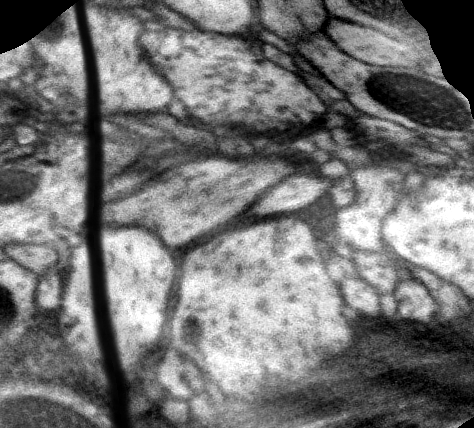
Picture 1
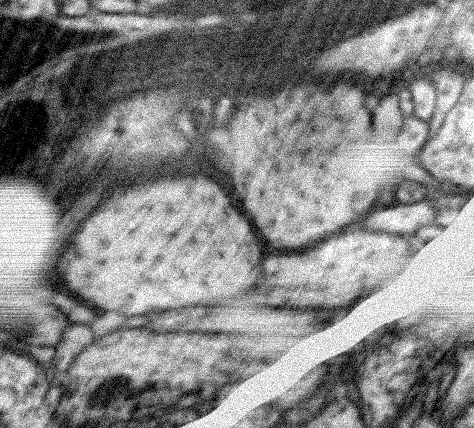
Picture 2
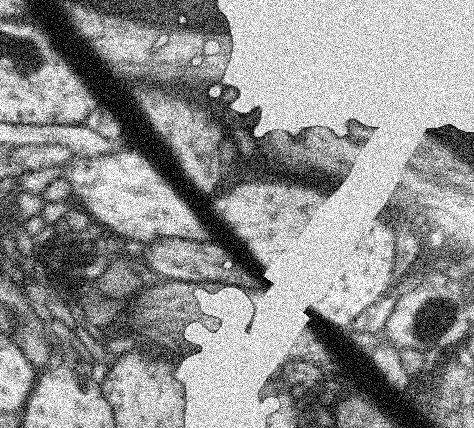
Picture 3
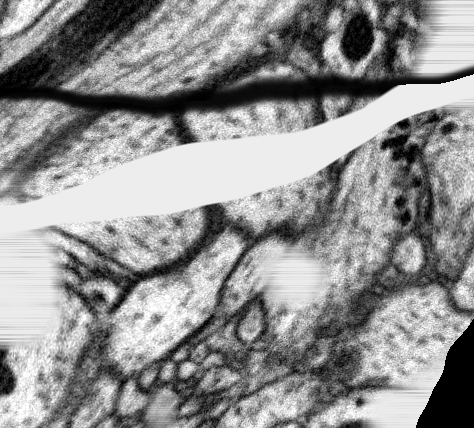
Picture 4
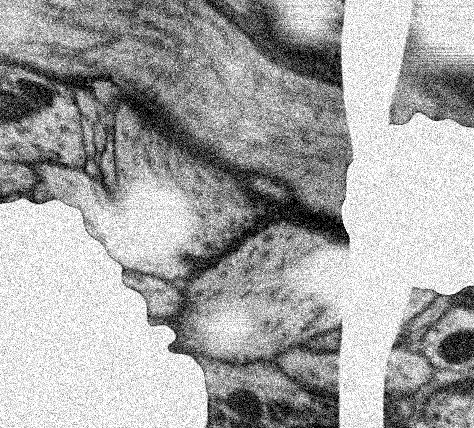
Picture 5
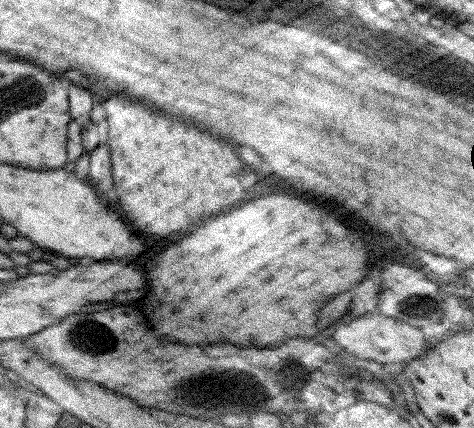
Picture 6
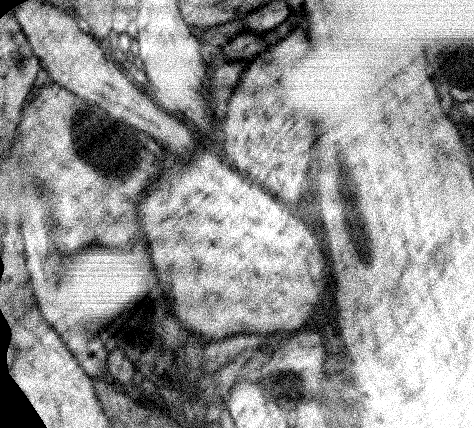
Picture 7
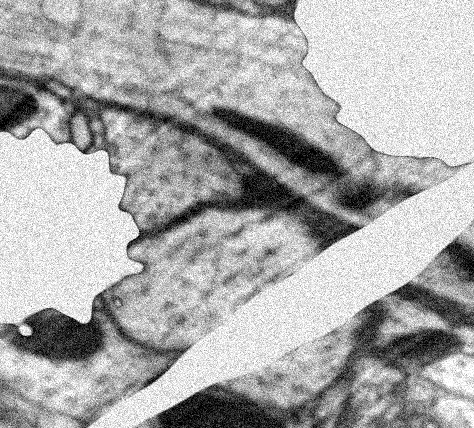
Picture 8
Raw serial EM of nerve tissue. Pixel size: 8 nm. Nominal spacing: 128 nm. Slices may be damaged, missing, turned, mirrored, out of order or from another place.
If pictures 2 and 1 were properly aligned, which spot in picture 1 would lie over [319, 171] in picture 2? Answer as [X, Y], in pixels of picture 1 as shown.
[266, 265]

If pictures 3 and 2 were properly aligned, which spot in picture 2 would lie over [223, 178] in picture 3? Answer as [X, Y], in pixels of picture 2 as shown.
[237, 192]

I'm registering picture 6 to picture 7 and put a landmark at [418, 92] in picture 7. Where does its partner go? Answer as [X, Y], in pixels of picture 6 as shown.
[220, 31]

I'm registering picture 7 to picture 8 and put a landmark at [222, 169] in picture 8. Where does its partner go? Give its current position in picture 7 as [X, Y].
[288, 174]

